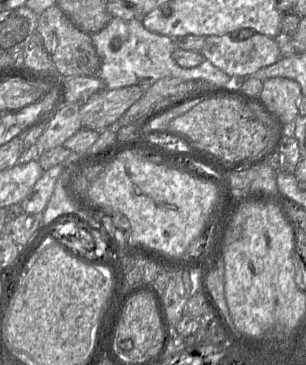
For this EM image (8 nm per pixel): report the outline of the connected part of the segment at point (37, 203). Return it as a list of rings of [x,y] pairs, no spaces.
[[[56,165],[43,174],[35,183],[30,195],[21,203],[22,209],[28,214],[42,214],[54,191],[62,171],[70,172],[70,165]]]

